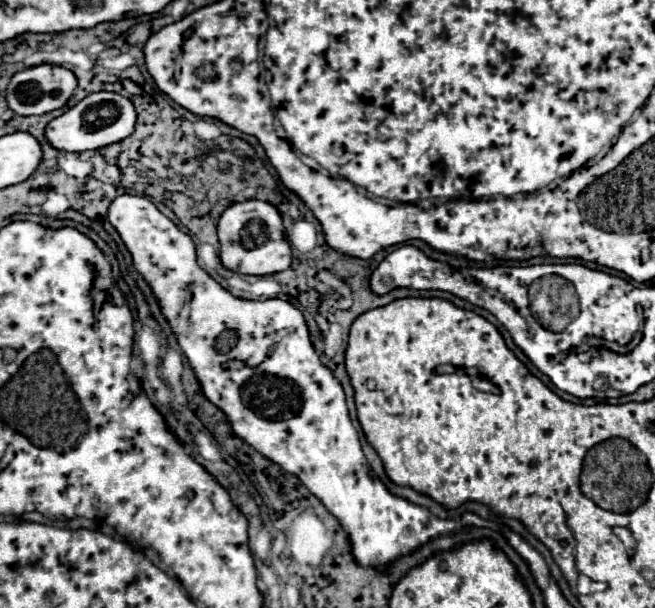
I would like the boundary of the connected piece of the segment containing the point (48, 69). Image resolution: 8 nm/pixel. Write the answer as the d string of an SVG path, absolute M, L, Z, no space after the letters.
M40 64L40 66L24 68L12 76L6 88L6 102L8 102L8 108L18 116L38 116L38 114L46 114L46 112L62 108L72 96L76 86L78 86L76 76L68 68Z

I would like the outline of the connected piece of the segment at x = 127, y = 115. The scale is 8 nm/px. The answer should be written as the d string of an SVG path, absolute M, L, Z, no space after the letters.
M96 92L86 96L76 106L68 108L62 116L50 120L50 124L46 126L46 140L56 150L66 150L66 152L98 150L130 136L134 124L136 124L136 112L128 98L114 92Z

